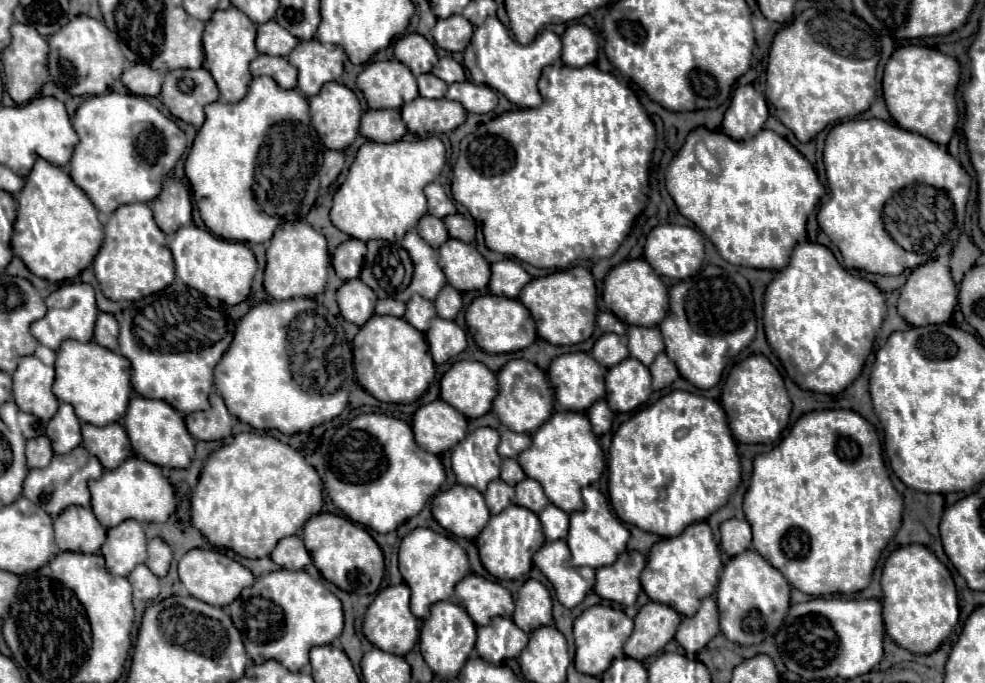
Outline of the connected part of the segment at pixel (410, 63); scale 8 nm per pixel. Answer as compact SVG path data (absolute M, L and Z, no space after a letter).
M407 34L395 42L395 58L403 62L415 76L431 72L437 64L437 52L433 44L421 34Z

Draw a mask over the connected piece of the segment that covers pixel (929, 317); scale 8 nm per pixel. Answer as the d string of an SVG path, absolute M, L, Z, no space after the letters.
M931 260L911 272L905 286L901 288L901 296L897 302L897 312L911 326L929 326L929 324L945 324L951 320L957 304L957 288L949 274L949 266L943 266L937 260Z

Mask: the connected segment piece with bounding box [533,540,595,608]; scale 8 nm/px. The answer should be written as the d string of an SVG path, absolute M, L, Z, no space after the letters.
M565 540L545 542L545 546L533 556L533 564L553 584L557 600L565 608L575 608L593 590L595 570L589 566L569 566L569 546Z

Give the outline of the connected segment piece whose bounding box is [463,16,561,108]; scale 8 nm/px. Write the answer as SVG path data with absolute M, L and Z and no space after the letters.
M491 16L485 20L483 26L475 28L475 34L463 52L463 64L469 70L475 84L485 84L501 92L509 102L517 104L519 108L537 108L543 102L537 90L537 80L543 68L555 64L559 56L561 56L561 38L557 34L543 30L535 38L535 42L521 46L509 36L509 30L497 20L497 16Z

